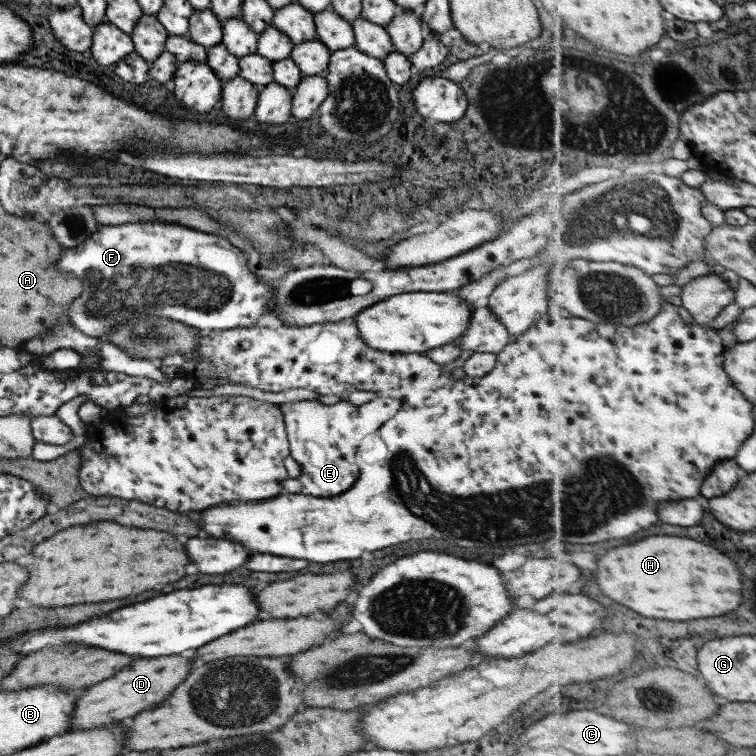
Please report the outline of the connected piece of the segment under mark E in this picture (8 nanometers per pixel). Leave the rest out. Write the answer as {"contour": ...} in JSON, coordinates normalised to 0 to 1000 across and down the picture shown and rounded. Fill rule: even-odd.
{"contour":[[[455,525],[429,530],[382,530],[372,534],[369,538],[384,603],[397,616],[397,627],[393,631],[380,631],[376,635],[376,649],[438,659],[462,648],[472,635],[471,595],[476,583],[520,552],[528,537],[528,528],[513,525],[493,525],[475,537],[464,534]]]}

